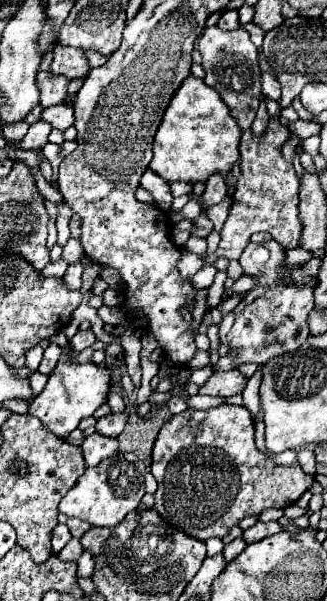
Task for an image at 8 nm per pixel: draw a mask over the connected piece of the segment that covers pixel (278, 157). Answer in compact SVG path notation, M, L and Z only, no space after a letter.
M279 114L271 116L269 126L263 136L253 136L245 132L241 138L241 176L233 192L233 206L229 218L221 230L221 242L217 250L205 258L203 264L213 264L217 258L237 260L249 238L255 232L269 232L275 242L285 250L297 248L301 244L301 220L299 220L299 178L293 164L281 154L281 146L289 138L289 130L279 124Z

